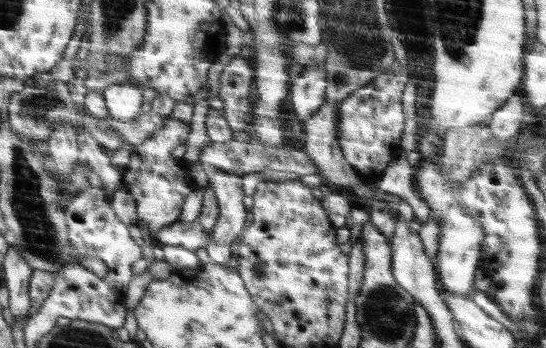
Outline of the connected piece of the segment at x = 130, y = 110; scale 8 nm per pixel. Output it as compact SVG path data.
M110 85L102 91L108 117L129 122L137 118L143 111L140 109L143 104L142 92L132 85Z

